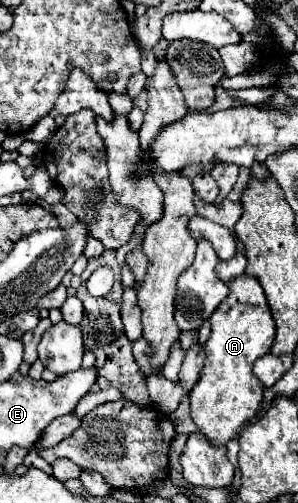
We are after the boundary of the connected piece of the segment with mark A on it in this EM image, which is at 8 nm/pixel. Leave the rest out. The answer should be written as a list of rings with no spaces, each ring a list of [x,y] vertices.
[[[241,274],[229,282],[229,294],[211,314],[211,336],[205,344],[205,366],[195,388],[189,392],[191,418],[211,444],[225,446],[237,436],[237,430],[257,414],[263,384],[251,372],[253,362],[271,350],[275,338],[275,322],[257,278]]]

